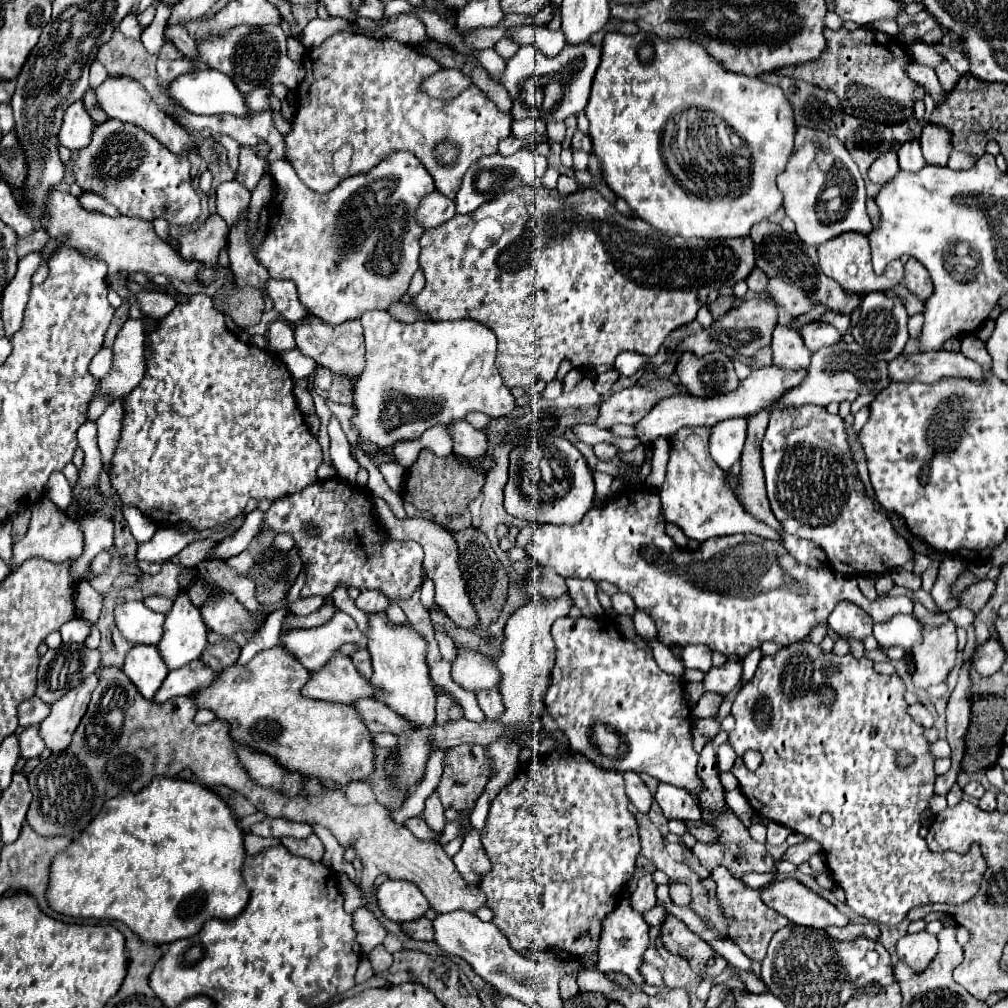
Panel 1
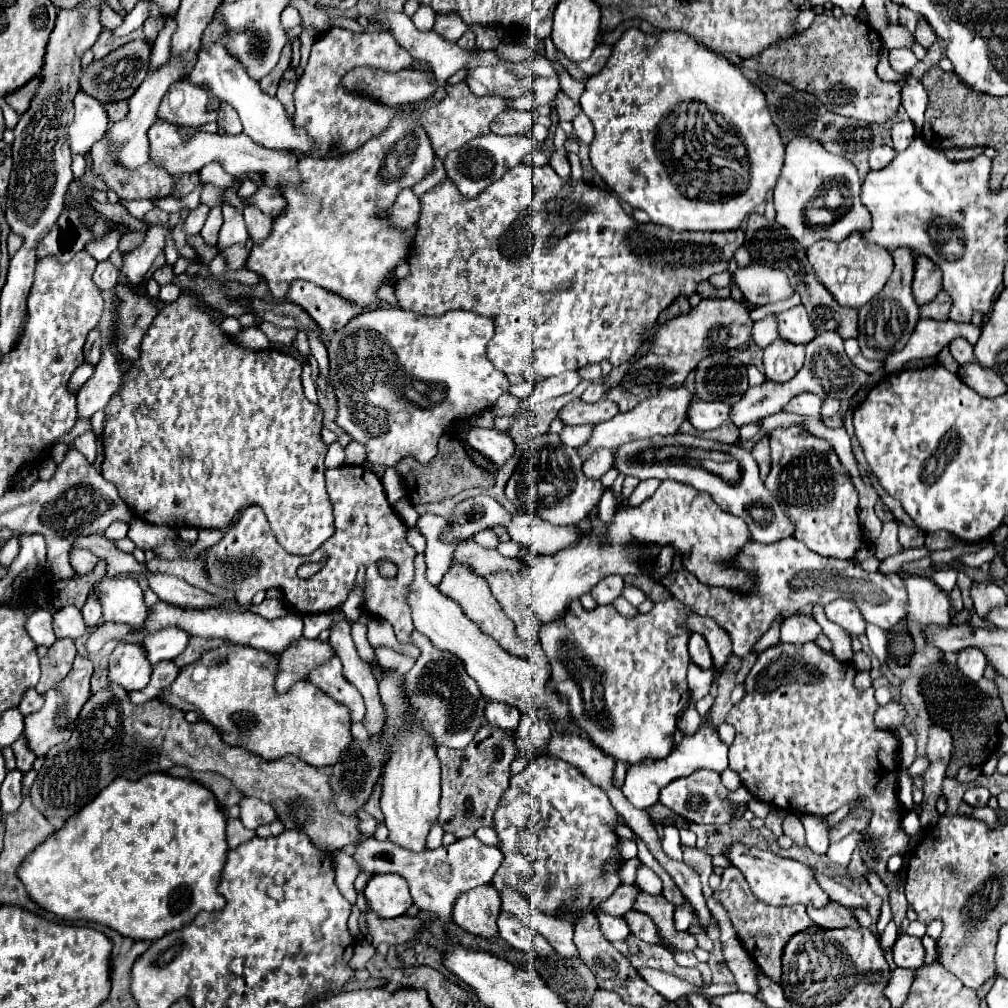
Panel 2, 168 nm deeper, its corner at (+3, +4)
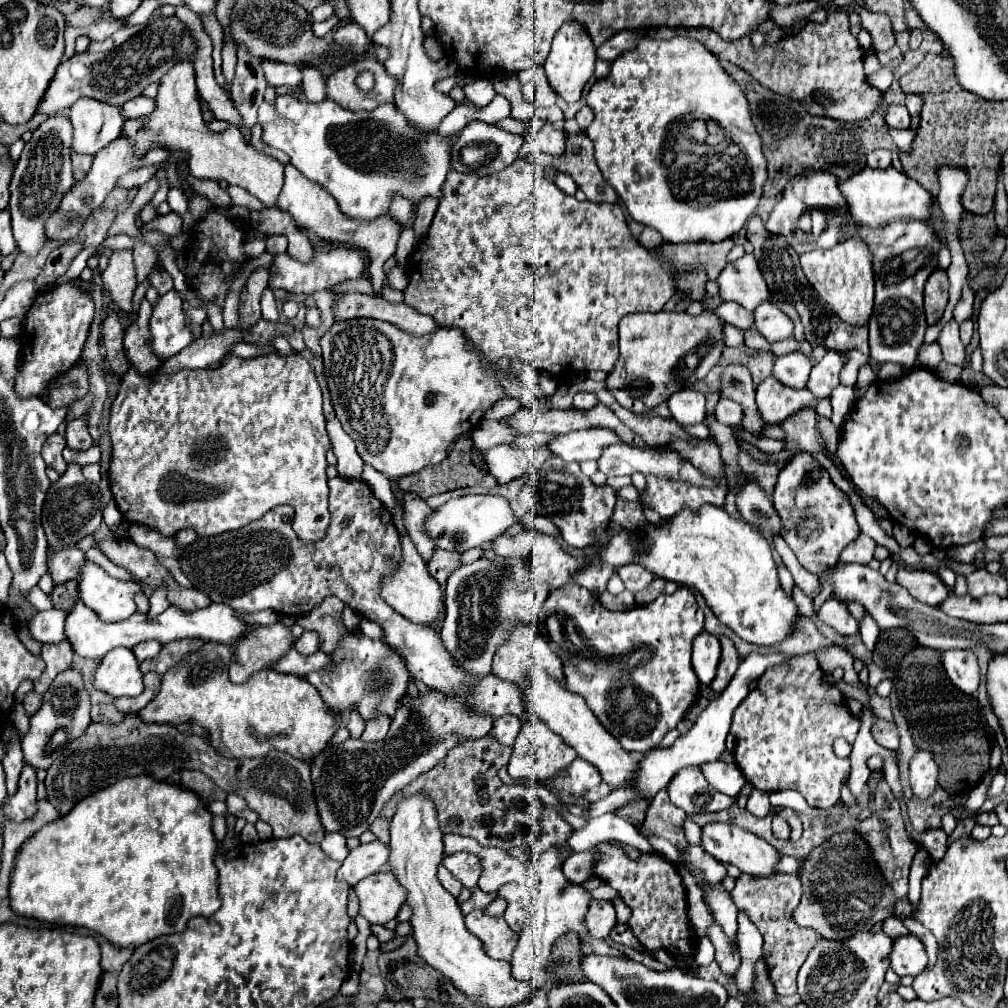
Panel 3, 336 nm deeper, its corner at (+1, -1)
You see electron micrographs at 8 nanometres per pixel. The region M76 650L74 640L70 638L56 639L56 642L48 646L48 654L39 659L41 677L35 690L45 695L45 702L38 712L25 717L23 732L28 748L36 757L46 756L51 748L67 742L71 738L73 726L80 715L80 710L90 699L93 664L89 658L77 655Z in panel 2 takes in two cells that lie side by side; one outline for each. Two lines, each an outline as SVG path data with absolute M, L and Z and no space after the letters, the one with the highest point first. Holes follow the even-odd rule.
M70 638L56 639L56 642L48 646L48 654L39 659L41 677L35 687L38 693L46 695L48 690L68 675L77 656L76 650L74 640Z
M77 655L72 669L59 684L48 690L45 702L38 712L28 714L25 717L24 739L30 751L36 757L44 757L48 751L58 744L67 742L73 733L73 726L80 715L80 710L87 700L90 699L91 678L93 675L93 664L89 658Z

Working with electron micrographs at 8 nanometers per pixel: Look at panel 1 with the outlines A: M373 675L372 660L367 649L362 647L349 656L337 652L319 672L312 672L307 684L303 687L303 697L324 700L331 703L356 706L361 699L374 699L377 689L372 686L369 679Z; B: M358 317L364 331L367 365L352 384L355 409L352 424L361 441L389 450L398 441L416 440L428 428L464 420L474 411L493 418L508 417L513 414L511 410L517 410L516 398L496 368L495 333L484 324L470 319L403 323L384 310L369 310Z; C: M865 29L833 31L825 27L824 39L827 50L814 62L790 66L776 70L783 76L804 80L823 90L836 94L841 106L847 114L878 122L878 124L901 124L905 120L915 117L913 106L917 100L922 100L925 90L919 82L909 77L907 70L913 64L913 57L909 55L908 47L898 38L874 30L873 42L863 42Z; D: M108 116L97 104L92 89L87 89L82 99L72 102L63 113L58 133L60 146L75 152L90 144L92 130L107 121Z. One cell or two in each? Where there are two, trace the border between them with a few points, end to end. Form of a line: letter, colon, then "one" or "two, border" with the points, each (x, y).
A: two, border (350, 657), (354, 667), (368, 680)
B: one
C: one
D: two, border (82, 99), (84, 109), (95, 125)

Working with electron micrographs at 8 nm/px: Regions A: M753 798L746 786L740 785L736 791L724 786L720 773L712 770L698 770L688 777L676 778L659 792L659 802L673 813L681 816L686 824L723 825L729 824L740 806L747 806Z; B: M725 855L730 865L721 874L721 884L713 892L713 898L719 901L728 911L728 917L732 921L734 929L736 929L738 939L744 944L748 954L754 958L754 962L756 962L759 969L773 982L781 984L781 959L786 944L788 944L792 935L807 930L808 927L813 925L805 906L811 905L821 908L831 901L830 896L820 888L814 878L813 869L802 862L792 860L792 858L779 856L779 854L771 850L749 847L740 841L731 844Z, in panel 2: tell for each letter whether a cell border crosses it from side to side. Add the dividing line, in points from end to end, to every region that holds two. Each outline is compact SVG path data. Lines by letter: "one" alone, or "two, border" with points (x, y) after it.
A: one
B: two, border (730, 865), (743, 875), (748, 888), (761, 901), (772, 905), (804, 906)

